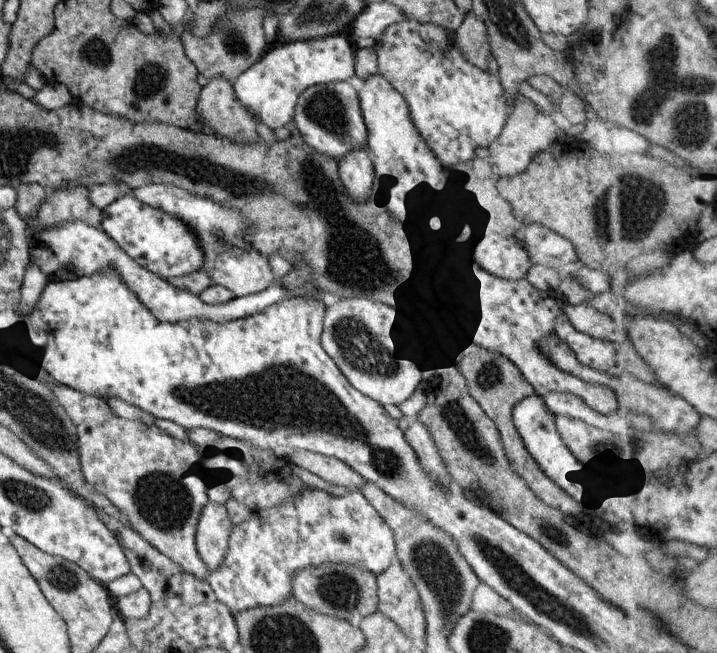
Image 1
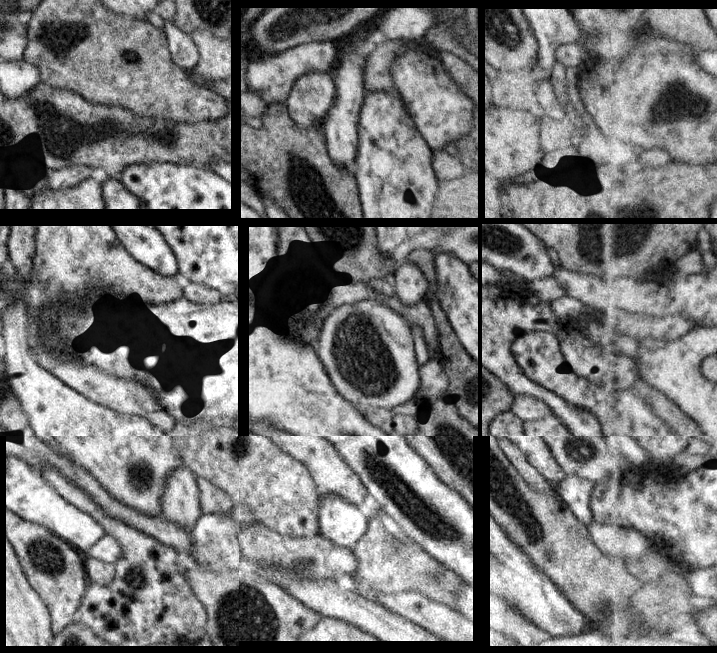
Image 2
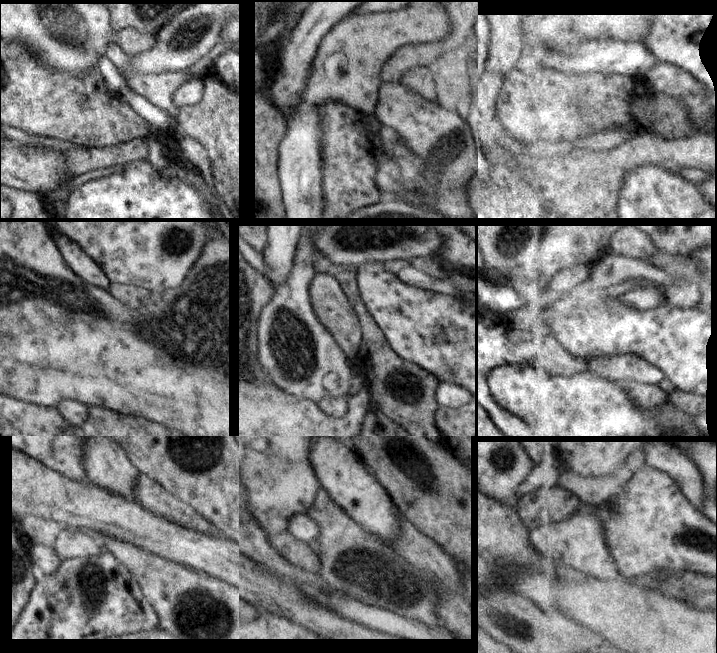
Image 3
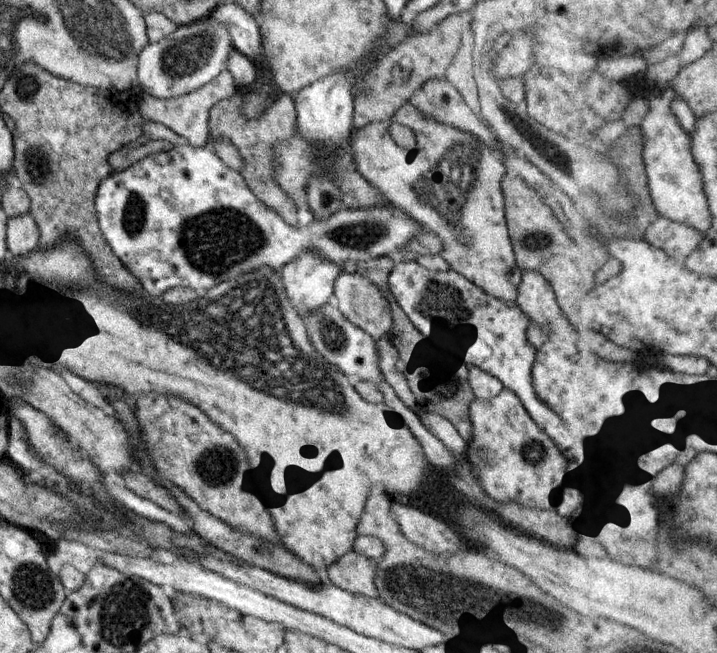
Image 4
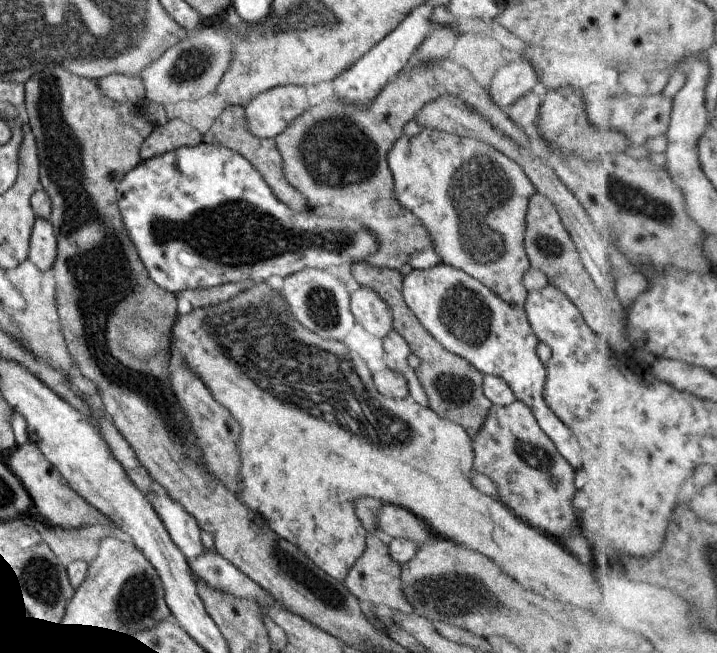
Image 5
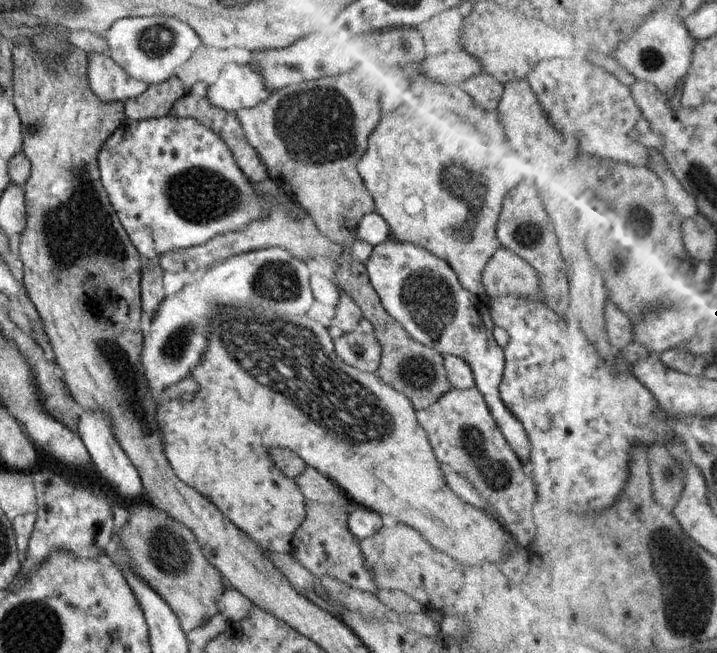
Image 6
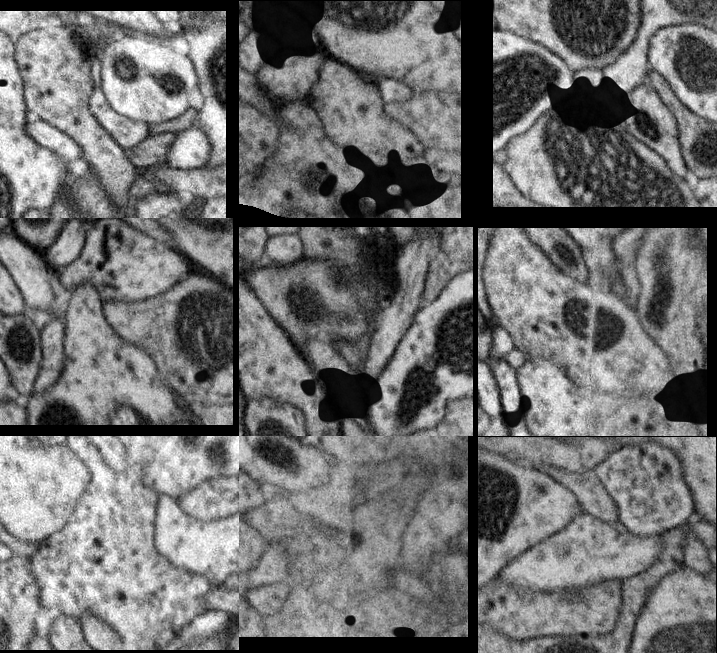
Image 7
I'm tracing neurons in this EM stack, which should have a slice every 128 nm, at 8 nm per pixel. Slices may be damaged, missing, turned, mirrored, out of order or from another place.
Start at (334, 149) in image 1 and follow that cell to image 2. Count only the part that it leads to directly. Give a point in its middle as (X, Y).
(311, 96)

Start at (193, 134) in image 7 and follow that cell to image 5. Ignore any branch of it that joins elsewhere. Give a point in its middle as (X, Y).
(269, 112)

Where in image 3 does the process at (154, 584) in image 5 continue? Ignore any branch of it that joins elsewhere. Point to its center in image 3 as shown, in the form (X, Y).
(92, 598)

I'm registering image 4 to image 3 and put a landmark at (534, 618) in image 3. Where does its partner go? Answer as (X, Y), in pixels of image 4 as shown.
(575, 611)

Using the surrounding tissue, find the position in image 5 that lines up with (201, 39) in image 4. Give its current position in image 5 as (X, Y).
(233, 36)

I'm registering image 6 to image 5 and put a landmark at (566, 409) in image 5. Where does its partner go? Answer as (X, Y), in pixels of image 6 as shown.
(528, 397)

